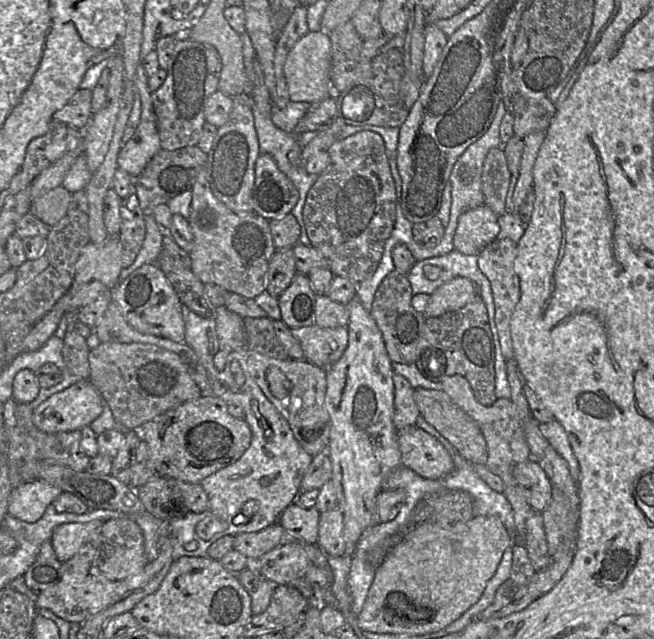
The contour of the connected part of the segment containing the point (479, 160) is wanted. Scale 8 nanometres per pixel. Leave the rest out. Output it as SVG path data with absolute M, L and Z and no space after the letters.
M501 104L487 132L476 142L471 144L465 150L465 152L460 156L460 158L454 165L449 179L449 184L451 185L451 188L452 188L450 220L448 225L445 228L445 233L440 243L434 248L431 248L431 251L423 251L424 255L427 255L429 257L433 257L433 256L440 257L452 252L454 250L453 237L458 225L459 217L464 212L483 204L483 200L484 200L483 193L482 193L483 163L486 155L491 149L502 147L499 127L504 115L507 113L510 113L510 112L505 109L503 104Z

